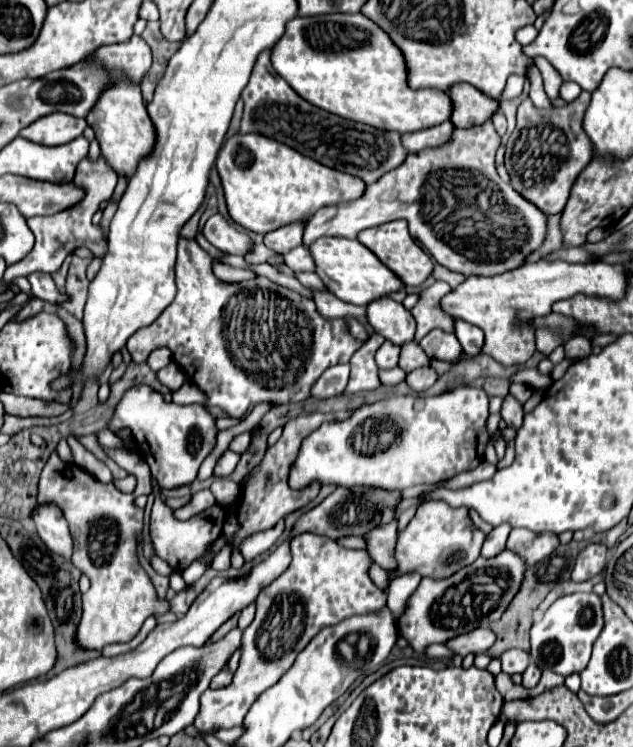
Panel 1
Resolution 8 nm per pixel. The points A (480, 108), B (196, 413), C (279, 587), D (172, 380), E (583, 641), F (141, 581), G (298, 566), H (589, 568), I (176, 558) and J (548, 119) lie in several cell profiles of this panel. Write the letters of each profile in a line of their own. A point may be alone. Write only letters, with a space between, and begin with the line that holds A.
A
B
C G
D
E
F
H
I
J

